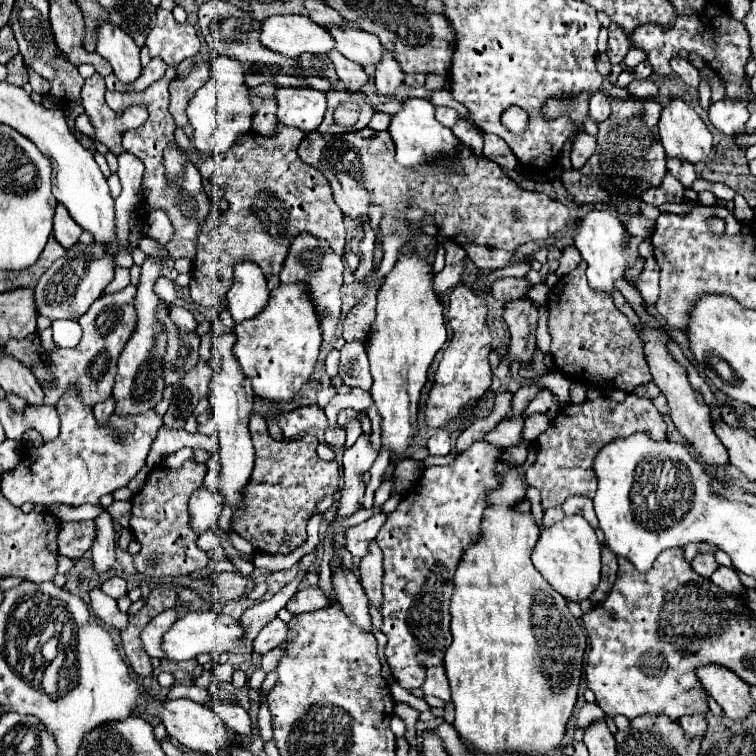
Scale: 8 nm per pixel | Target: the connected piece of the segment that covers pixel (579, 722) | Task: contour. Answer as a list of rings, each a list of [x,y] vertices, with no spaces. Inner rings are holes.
[[[584,704],[582,710],[578,712],[578,718],[576,718],[576,728],[574,728],[574,740],[582,740],[584,736],[584,730],[594,722],[594,720],[606,720],[606,714],[600,710],[598,704]]]

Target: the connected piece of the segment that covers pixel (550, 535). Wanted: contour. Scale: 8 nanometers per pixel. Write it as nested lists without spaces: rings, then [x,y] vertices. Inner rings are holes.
[[[578,514],[566,516],[564,520],[544,528],[540,540],[534,548],[532,562],[540,570],[540,574],[552,584],[556,592],[570,600],[584,600],[588,598],[600,580],[600,550],[602,546],[596,540],[594,528]]]

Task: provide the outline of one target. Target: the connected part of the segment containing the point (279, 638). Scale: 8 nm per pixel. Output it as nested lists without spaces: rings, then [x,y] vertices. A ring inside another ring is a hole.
[[[276,618],[276,620],[268,622],[262,628],[262,632],[256,636],[256,640],[254,640],[254,652],[266,654],[272,648],[280,646],[280,642],[284,642],[286,636],[288,636],[288,626],[280,618]]]

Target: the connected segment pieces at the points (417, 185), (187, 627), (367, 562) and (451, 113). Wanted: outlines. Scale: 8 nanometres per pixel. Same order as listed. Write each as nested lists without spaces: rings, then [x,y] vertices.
[[[362,128],[358,132],[346,132],[340,136],[332,134],[320,134],[312,132],[308,134],[302,144],[298,146],[300,158],[324,172],[324,176],[332,182],[332,192],[334,200],[348,216],[350,220],[356,220],[360,226],[368,222],[368,208],[370,206],[380,206],[384,214],[400,214],[406,218],[408,228],[410,228],[410,238],[422,236],[422,218],[432,218],[438,232],[442,236],[456,240],[456,244],[466,246],[466,244],[476,244],[476,246],[488,246],[488,248],[500,248],[514,252],[520,244],[526,244],[530,240],[548,240],[552,238],[558,230],[562,230],[568,224],[568,208],[558,202],[548,198],[546,194],[536,194],[522,190],[516,186],[502,170],[498,164],[484,156],[474,156],[468,146],[462,146],[462,152],[466,152],[466,168],[462,168],[460,174],[450,174],[448,178],[440,170],[408,170],[396,162],[396,146],[392,146],[392,138],[388,138],[388,132],[376,132],[372,128]]]
[[[188,612],[186,616],[178,618],[170,630],[162,636],[162,652],[166,656],[166,660],[172,662],[182,662],[182,660],[190,660],[196,658],[202,652],[216,652],[220,654],[248,654],[252,648],[250,646],[240,646],[242,638],[242,628],[240,622],[226,616],[226,614],[218,614],[218,612]]]
[[[376,542],[370,544],[370,554],[362,558],[358,570],[360,570],[360,582],[368,594],[368,600],[380,610],[382,606],[382,552]]]
[[[436,108],[436,118],[438,118],[438,122],[440,124],[444,124],[446,128],[452,128],[462,116],[454,110],[454,108]]]

